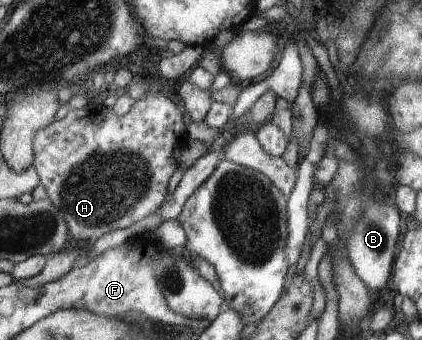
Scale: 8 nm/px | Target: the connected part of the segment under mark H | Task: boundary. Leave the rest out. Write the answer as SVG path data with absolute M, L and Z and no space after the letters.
M162 93L135 100L126 115L116 115L110 108L89 101L82 109L72 109L64 119L40 129L35 137L34 168L48 198L64 215L69 239L96 242L106 233L148 217L165 203L169 179L179 168L178 157L188 140L183 112L176 101Z

